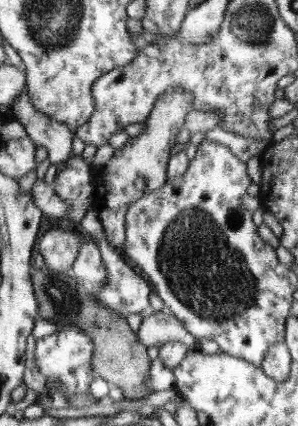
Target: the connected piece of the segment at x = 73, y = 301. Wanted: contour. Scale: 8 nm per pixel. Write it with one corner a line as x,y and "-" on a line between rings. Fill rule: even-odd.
43,265
40,269
32,268
30,278
42,319
52,321
59,330
76,328
92,337
94,341
92,367
98,377
122,388
124,399
142,399
152,393
152,389
146,387
146,378
152,361
146,353
146,345
130,329
125,317
120,317
99,303
94,292
76,284
76,279
70,272
50,272

